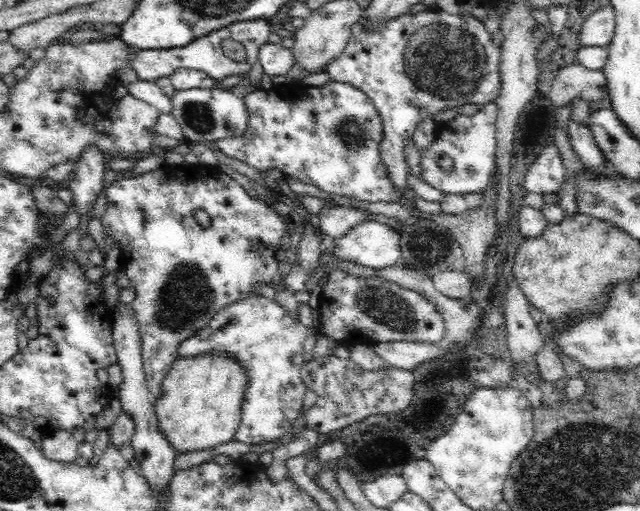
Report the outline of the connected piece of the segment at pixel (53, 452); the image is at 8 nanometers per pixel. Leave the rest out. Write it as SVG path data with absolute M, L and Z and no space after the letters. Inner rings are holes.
M62 430L55 433L45 433L42 442L40 442L41 455L46 460L52 462L63 462L70 464L78 458L78 442L75 441L72 434Z

